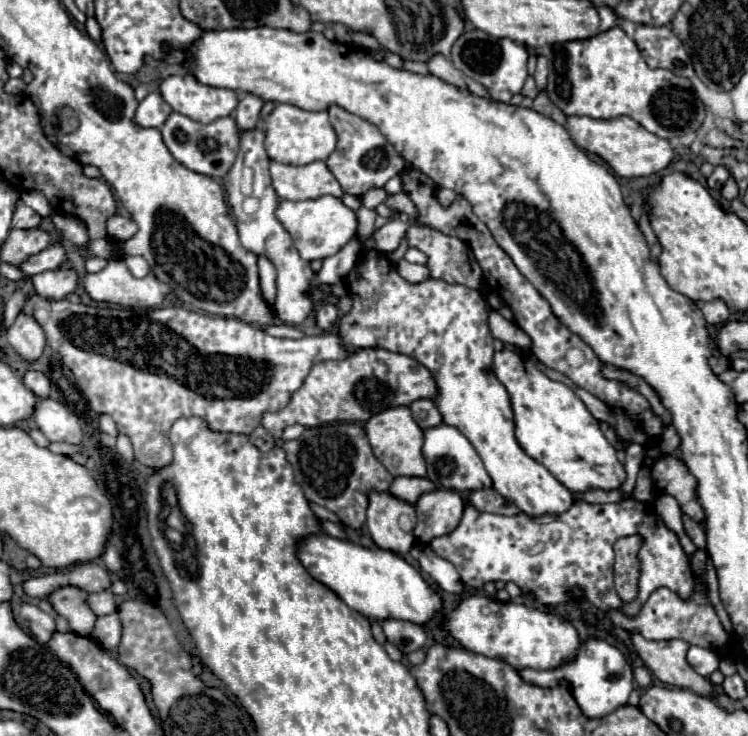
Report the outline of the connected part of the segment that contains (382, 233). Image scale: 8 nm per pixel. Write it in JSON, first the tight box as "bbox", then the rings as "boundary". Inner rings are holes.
{"bbox":[373,220,409,254],"boundary":[[[391,220],[387,224],[383,225],[379,230],[373,234],[373,240],[377,244],[377,250],[381,254],[393,254],[401,242],[401,236],[403,232],[409,228],[407,222],[401,222],[401,220]]]}

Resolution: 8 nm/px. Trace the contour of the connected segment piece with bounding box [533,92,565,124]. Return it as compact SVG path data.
M539 92L539 96L533 100L533 110L539 112L539 114L549 116L551 120L555 120L559 124L565 124L565 114L543 92Z

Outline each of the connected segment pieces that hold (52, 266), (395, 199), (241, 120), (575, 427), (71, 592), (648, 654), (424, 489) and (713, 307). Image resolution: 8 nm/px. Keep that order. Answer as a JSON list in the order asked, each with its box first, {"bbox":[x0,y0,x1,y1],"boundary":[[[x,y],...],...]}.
[{"bbox":[21,242,67,276],"boundary":[[[55,242],[49,248],[45,248],[43,252],[35,254],[27,262],[23,262],[21,270],[27,276],[33,276],[33,274],[39,274],[39,272],[45,272],[45,270],[57,270],[65,262],[67,262],[67,252],[65,252],[61,242]]]},{"bbox":[385,192,419,218],"boundary":[[[405,192],[389,196],[389,198],[385,200],[385,204],[387,204],[389,208],[397,208],[399,212],[405,212],[409,218],[417,218],[417,216],[419,216],[417,206],[413,204],[413,200],[411,200],[411,198],[409,198]]]},{"bbox":[235,94,263,132],"boundary":[[[241,94],[239,106],[235,110],[235,124],[237,124],[239,132],[249,132],[255,128],[261,106],[263,106],[261,98],[255,98],[253,94]]]},{"bbox":[493,346,625,492],"boundary":[[[509,346],[495,352],[493,370],[509,392],[515,414],[515,438],[527,456],[543,464],[571,492],[591,488],[615,490],[621,486],[625,468],[617,460],[617,450],[607,442],[599,422],[569,386],[551,380],[525,352]]]},{"bbox":[47,586,97,636],"boundary":[[[73,586],[59,588],[57,592],[47,596],[47,600],[53,604],[55,612],[61,614],[63,618],[67,618],[67,622],[71,624],[71,630],[75,630],[75,634],[91,636],[97,616],[85,604],[85,598],[87,598],[87,594]]]},{"bbox":[631,634,717,698],"boundary":[[[631,634],[635,650],[643,664],[663,682],[679,688],[693,690],[699,696],[717,698],[717,690],[709,678],[697,674],[687,662],[689,644],[683,640],[649,642],[641,634]]]},{"bbox":[389,476,437,506],"boundary":[[[397,476],[397,478],[393,478],[393,482],[389,486],[391,496],[395,496],[403,502],[409,502],[411,506],[415,506],[423,494],[429,494],[435,490],[437,490],[437,486],[429,478],[417,478],[417,476]]]},{"bbox":[701,300,729,326],"boundary":[[[715,300],[715,302],[707,302],[707,304],[701,304],[701,310],[703,310],[703,316],[709,324],[713,326],[721,326],[729,320],[729,310],[723,302]]]}]

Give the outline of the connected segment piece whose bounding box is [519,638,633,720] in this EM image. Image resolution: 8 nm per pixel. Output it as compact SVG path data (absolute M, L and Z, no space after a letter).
M587 638L577 650L577 656L557 668L551 670L521 670L519 672L525 682L537 684L537 686L555 686L559 678L567 678L571 682L571 692L575 702L579 704L583 716L599 720L611 712L615 712L619 706L627 704L627 698L633 690L633 668L625 660L625 656L619 652L619 648L611 646L609 642L601 638Z

